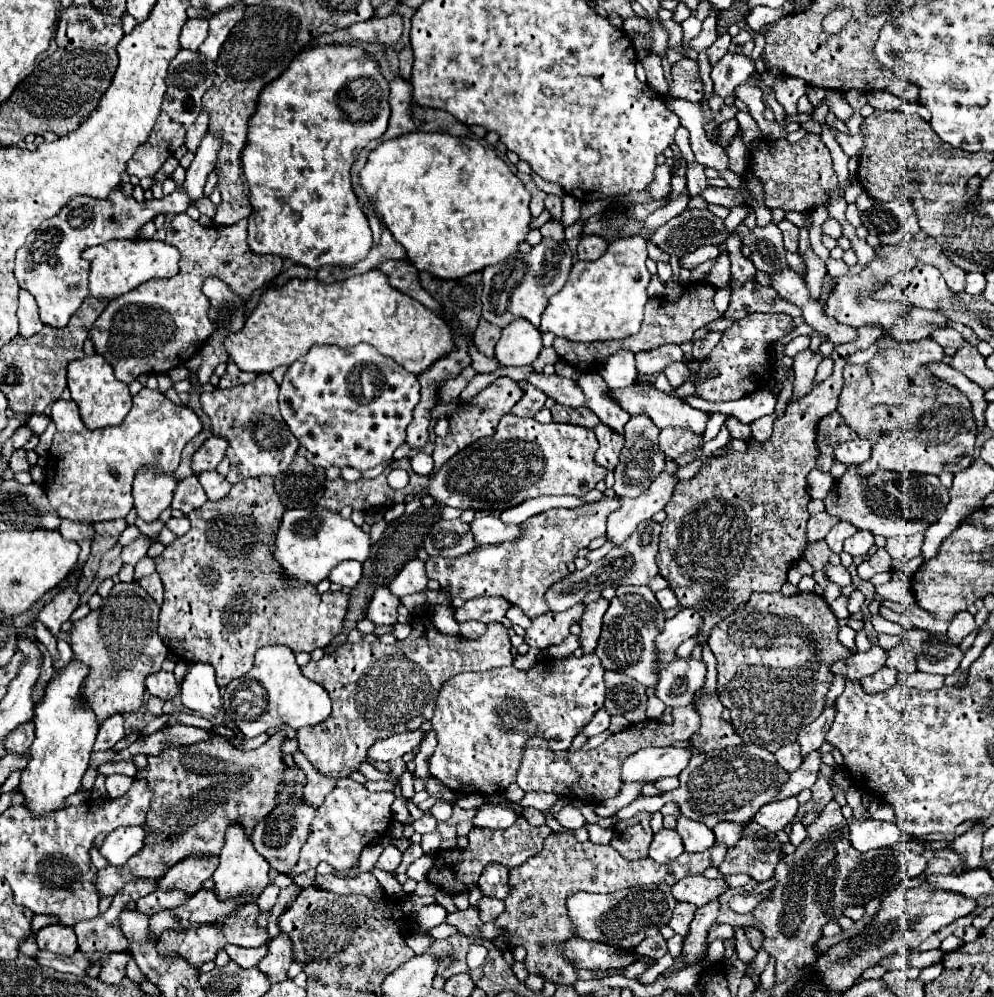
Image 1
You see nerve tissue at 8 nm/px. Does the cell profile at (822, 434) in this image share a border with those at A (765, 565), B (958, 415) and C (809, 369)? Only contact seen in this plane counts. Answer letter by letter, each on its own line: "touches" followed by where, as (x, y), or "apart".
A: touches (814, 437)
B: touches (848, 424)
C: apart

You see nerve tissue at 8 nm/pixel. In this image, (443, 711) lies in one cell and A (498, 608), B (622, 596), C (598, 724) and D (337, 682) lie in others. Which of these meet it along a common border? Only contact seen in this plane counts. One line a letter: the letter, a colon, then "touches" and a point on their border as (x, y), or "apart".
A: apart
B: touches (600, 660)
C: touches (591, 718)
D: touches (460, 672)

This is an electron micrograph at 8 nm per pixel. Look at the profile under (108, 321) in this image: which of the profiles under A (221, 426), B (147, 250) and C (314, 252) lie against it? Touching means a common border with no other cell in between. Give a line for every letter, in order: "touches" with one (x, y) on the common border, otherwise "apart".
A: apart
B: touches (155, 279)
C: touches (256, 252)

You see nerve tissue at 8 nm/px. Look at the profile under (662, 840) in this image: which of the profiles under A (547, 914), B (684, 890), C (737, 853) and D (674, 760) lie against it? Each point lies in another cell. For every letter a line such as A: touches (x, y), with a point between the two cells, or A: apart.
A: touches (666, 862)
B: apart
C: apart
D: apart

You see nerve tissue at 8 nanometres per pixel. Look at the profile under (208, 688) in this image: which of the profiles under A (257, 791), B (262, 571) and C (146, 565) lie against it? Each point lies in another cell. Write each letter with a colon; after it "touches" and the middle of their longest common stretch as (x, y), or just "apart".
A: apart
B: touches (213, 668)
C: apart

